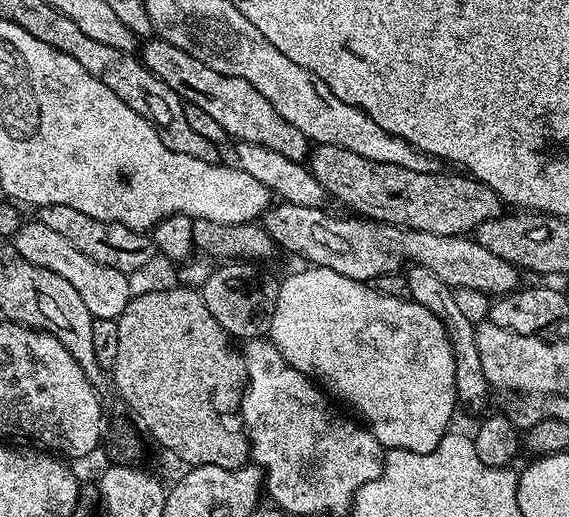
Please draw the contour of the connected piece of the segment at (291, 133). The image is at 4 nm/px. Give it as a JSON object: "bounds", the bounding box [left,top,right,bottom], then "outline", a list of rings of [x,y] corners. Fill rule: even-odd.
{"bounds":[139,39,310,162],"outline":[[[148,39],[139,46],[140,64],[152,72],[170,91],[179,95],[183,102],[195,103],[202,107],[219,123],[229,138],[237,137],[237,142],[246,145],[270,147],[270,151],[278,151],[278,155],[286,155],[286,159],[303,162],[310,153],[310,142],[294,123],[286,123],[278,111],[274,111],[270,101],[262,96],[246,79],[238,79],[234,75],[222,75],[222,71],[214,71],[214,67],[206,67],[194,59],[194,55],[186,55],[174,43],[166,43],[159,39]]]}

